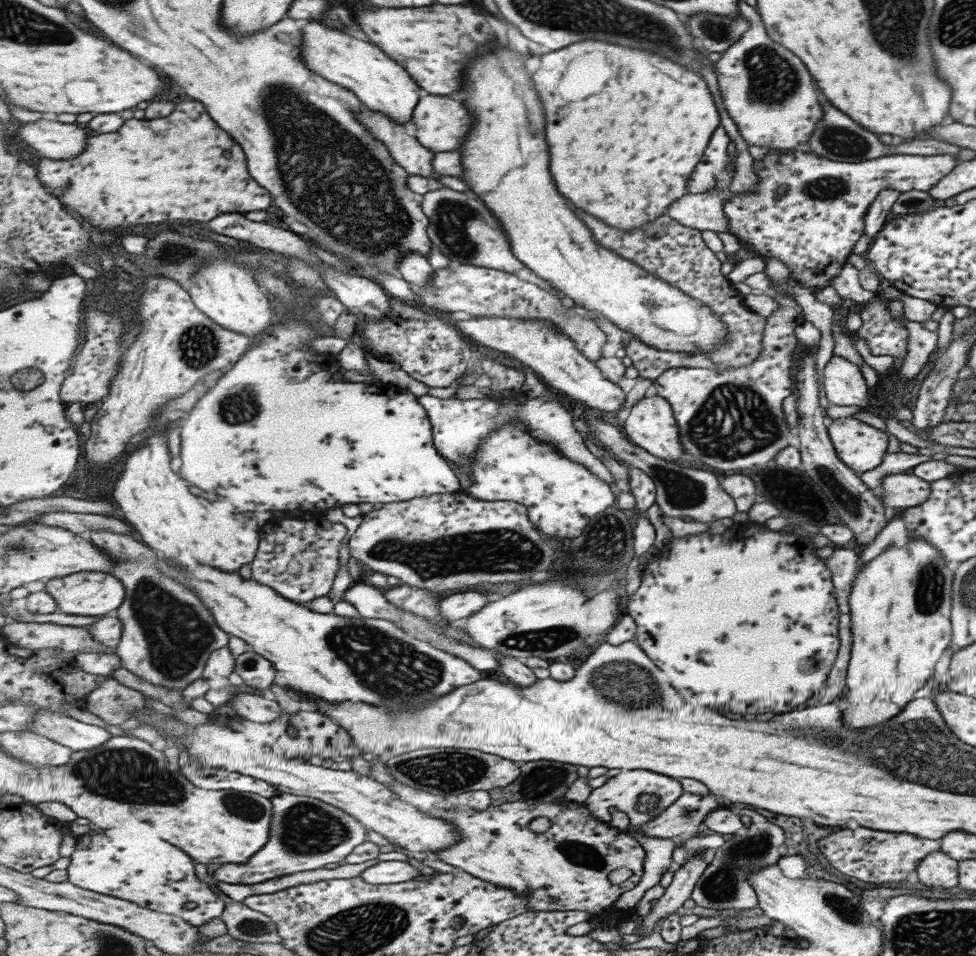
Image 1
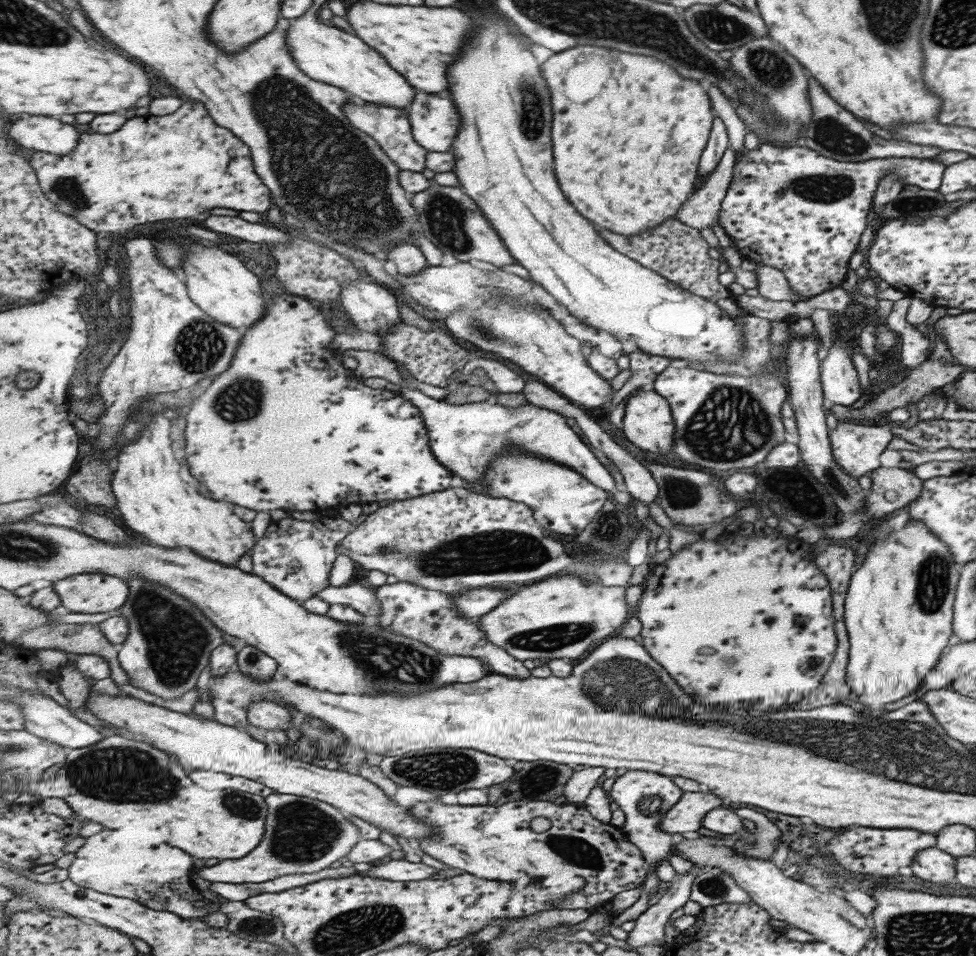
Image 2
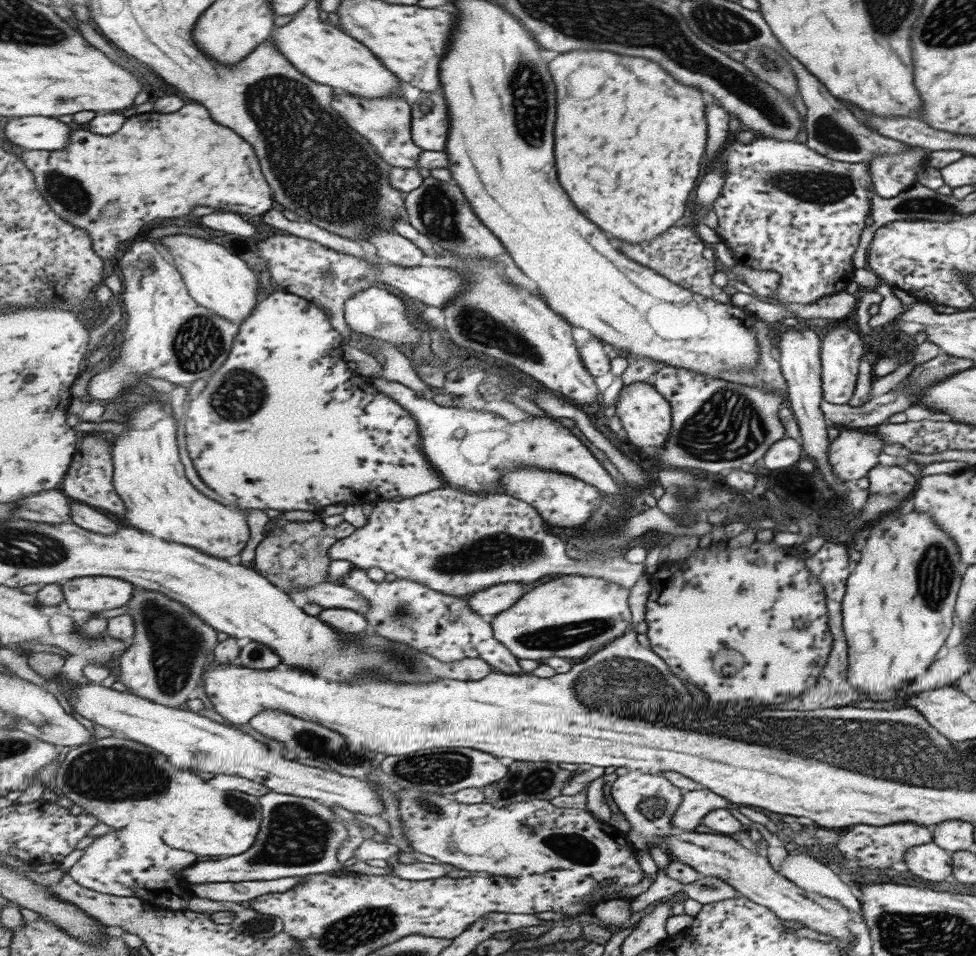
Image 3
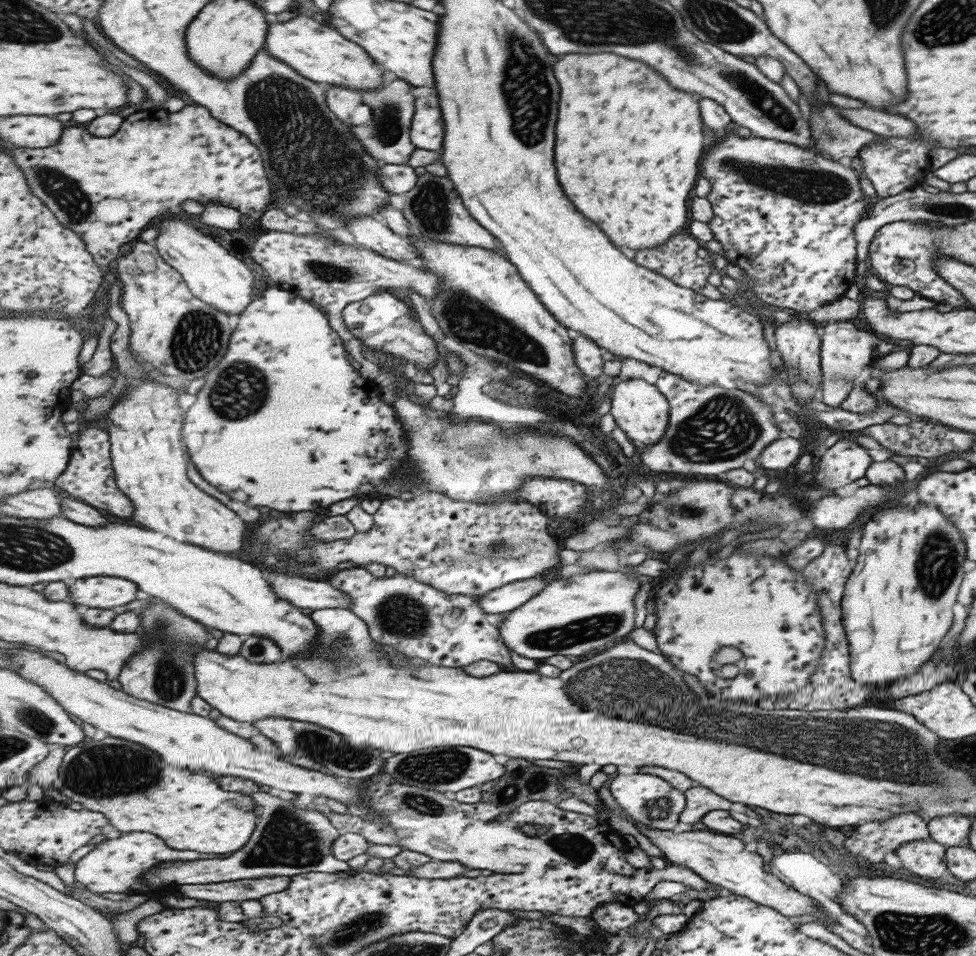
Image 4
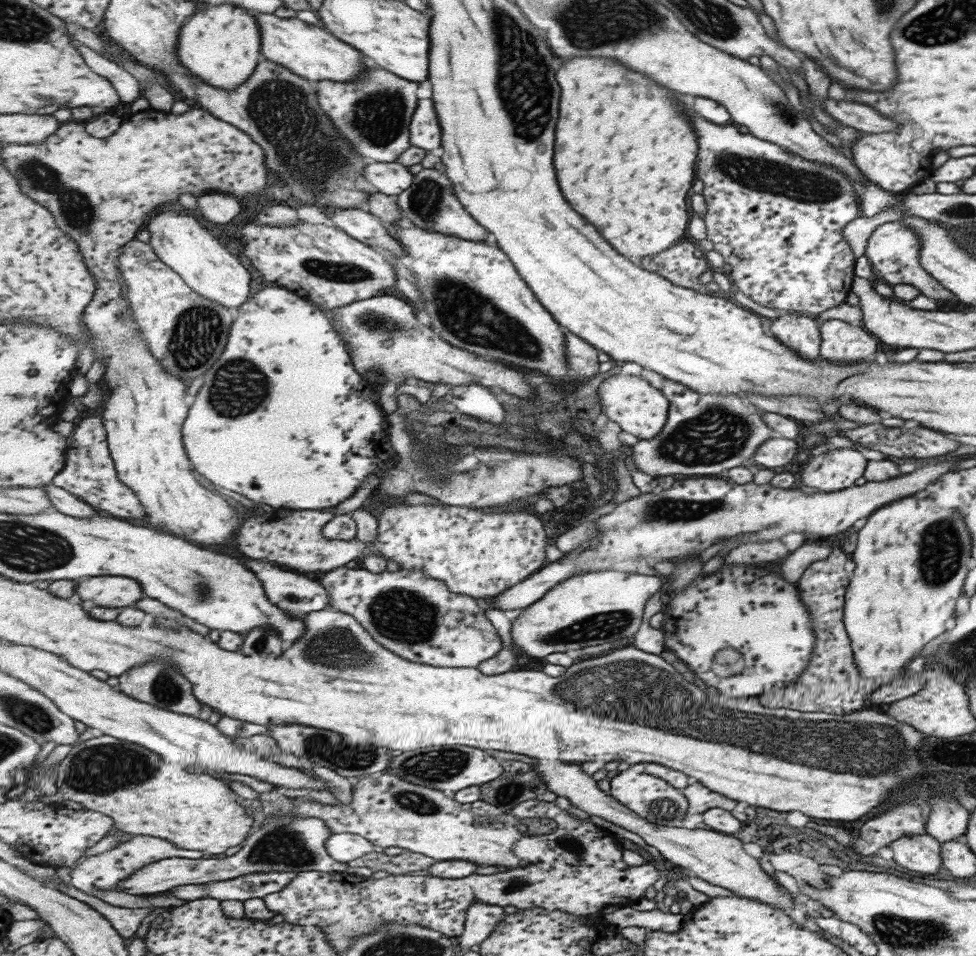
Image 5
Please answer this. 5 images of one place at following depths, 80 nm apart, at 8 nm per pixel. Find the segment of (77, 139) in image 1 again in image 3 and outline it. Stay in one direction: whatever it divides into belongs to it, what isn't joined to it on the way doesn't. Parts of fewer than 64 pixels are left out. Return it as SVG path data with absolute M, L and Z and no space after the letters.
M47 116L15 117L5 124L5 136L27 150L61 150L69 144L71 128Z

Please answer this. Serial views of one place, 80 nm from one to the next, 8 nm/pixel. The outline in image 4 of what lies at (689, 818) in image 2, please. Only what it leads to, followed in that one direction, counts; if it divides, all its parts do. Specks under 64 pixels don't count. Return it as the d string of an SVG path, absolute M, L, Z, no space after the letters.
M691 788L685 796L689 796L689 808L685 808L685 814L681 815L680 822L695 824L699 822L711 810L729 810L731 804L721 798L719 794L715 794L709 788Z

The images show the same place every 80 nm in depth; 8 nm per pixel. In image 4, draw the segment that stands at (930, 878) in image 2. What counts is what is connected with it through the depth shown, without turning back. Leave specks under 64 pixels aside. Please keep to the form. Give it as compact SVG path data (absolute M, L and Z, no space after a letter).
M930 837L899 845L894 853L902 868L921 876L921 878L939 878L945 872L944 846Z

